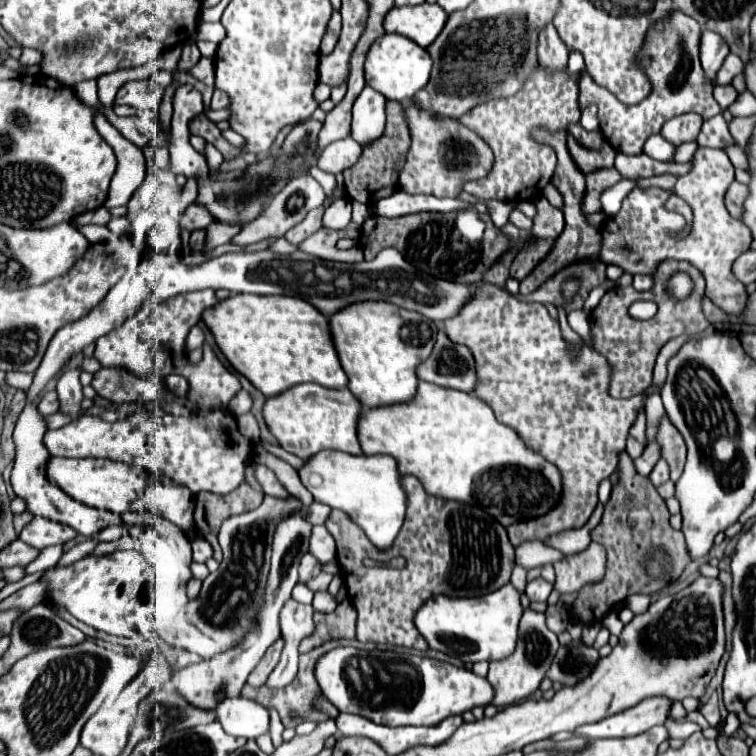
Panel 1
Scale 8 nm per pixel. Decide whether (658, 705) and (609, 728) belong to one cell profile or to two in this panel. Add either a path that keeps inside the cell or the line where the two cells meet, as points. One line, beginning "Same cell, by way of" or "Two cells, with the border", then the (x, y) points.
Same cell, by way of (633, 712)

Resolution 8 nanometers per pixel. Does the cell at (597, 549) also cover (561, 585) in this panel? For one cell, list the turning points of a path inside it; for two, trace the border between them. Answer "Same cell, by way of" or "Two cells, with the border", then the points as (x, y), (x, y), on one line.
Same cell, by way of (566, 578)

